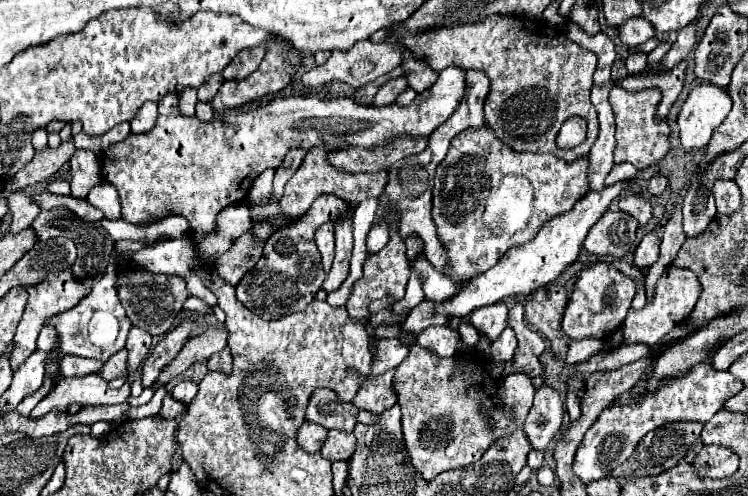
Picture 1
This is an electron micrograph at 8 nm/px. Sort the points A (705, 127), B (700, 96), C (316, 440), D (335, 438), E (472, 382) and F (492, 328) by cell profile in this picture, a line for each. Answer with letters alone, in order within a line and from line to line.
A B
C
D
E
F

